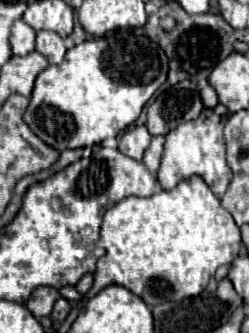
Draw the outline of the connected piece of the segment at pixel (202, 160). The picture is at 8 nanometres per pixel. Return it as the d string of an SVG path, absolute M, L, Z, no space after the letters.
M204 109L194 121L182 123L176 129L172 129L166 135L162 161L156 175L160 187L172 189L178 181L192 175L200 175L206 181L206 185L212 189L212 193L216 197L222 197L232 179L232 171L226 163L226 147L224 147L224 135L222 135L224 125L226 125L224 115L216 115L212 109Z

